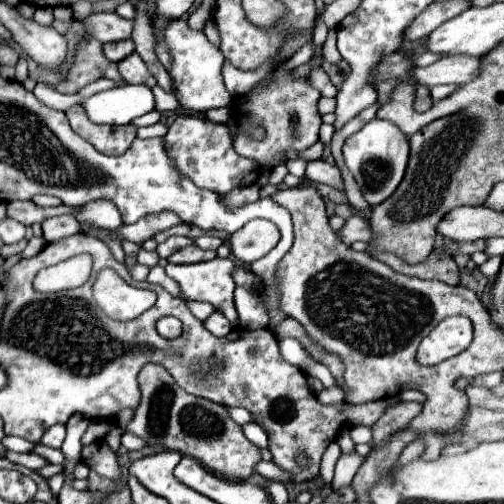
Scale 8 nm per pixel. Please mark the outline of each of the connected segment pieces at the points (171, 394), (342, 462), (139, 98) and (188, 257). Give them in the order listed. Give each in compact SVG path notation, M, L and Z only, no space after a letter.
M145 365L139 373L141 403L135 417L125 427L127 433L141 437L149 447L163 447L195 457L207 471L221 475L227 481L245 481L255 475L255 465L261 461L259 447L255 447L229 417L227 407L199 399L179 389L173 377L161 365Z
M341 453L337 465L335 465L335 479L333 479L333 489L341 487L341 485L349 485L351 477L355 477L357 469L361 467L361 463L365 461L365 457L353 453Z
M125 85L125 87L115 87L115 89L109 89L109 91L101 91L93 97L89 97L89 99L85 99L81 105L85 107L91 121L105 123L105 125L127 125L135 117L141 117L141 115L153 111L155 109L155 99L153 99L153 93L147 85Z
M189 245L187 249L175 251L167 261L169 263L201 263L201 261L211 261L215 257L217 257L215 251L205 251L205 249L199 249L197 245Z

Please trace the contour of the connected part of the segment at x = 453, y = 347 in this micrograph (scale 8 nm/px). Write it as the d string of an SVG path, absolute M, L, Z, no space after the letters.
M463 315L445 317L419 345L417 361L421 365L437 365L459 355L473 341L473 325Z

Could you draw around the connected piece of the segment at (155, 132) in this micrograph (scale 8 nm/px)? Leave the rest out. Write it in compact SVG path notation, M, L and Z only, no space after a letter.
M155 123L155 125L149 125L149 127L139 127L137 137L141 137L141 139L147 139L147 137L163 137L165 133L167 133L167 125L165 123Z

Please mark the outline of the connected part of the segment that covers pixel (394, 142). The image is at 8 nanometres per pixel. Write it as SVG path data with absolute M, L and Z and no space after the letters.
M371 119L365 123L357 133L349 135L343 143L343 159L357 181L365 201L373 207L383 203L387 197L393 195L397 185L401 183L405 169L407 169L407 159L409 159L409 137L401 133L397 125L385 119Z

